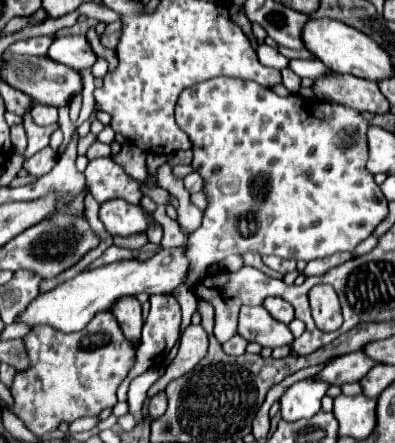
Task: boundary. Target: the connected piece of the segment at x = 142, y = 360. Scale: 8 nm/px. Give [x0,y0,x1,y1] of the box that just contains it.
[118,295,182,401]

